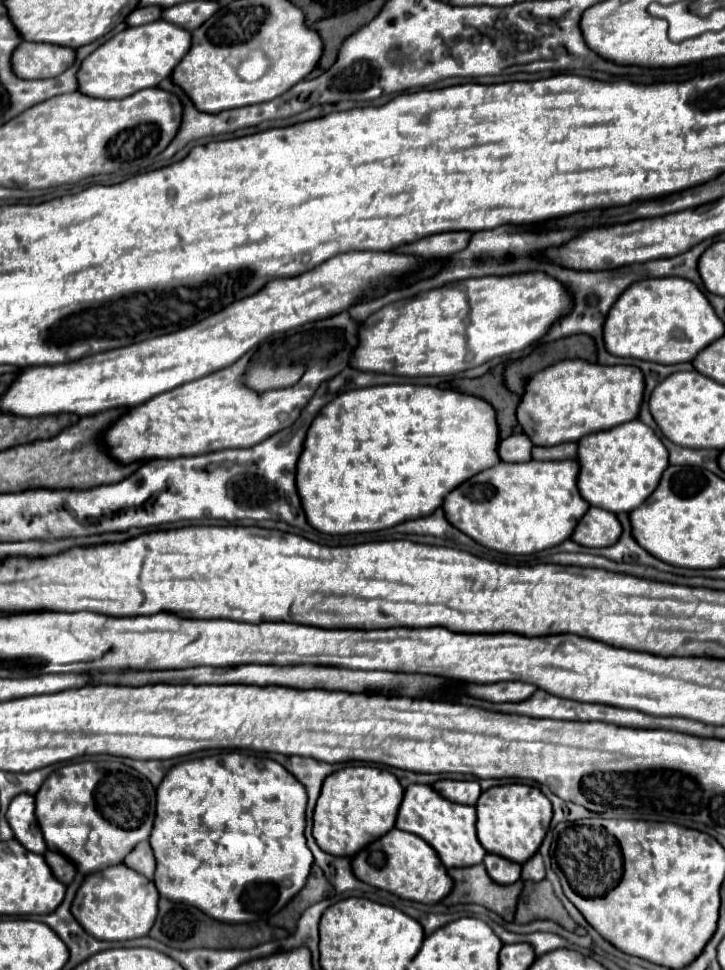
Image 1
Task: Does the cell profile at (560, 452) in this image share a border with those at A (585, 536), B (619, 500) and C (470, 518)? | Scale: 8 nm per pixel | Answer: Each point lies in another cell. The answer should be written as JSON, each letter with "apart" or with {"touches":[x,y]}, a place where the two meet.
{"A":"apart","B":{"touches":[576,450]},"C":{"touches":[554,460]}}

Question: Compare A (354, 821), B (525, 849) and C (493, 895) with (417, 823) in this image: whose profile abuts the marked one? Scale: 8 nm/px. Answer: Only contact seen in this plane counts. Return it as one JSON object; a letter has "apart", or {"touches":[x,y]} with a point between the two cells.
{"A":{"touches":[398,807]},"B":{"touches":[476,830]},"C":{"touches":[465,866]}}

